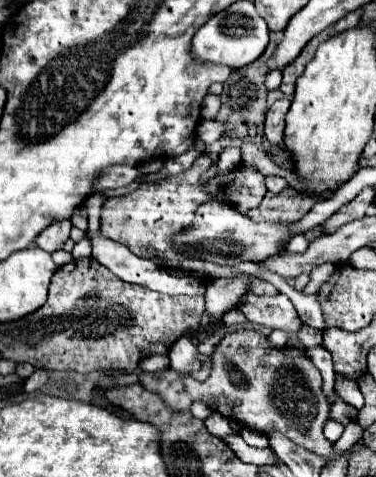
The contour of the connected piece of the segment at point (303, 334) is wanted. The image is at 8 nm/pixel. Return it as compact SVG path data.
M303 325L301 331L299 331L299 339L301 339L303 347L309 349L309 347L315 347L315 345L321 345L323 333L317 331L317 329L311 329L311 327L307 327L307 325Z

